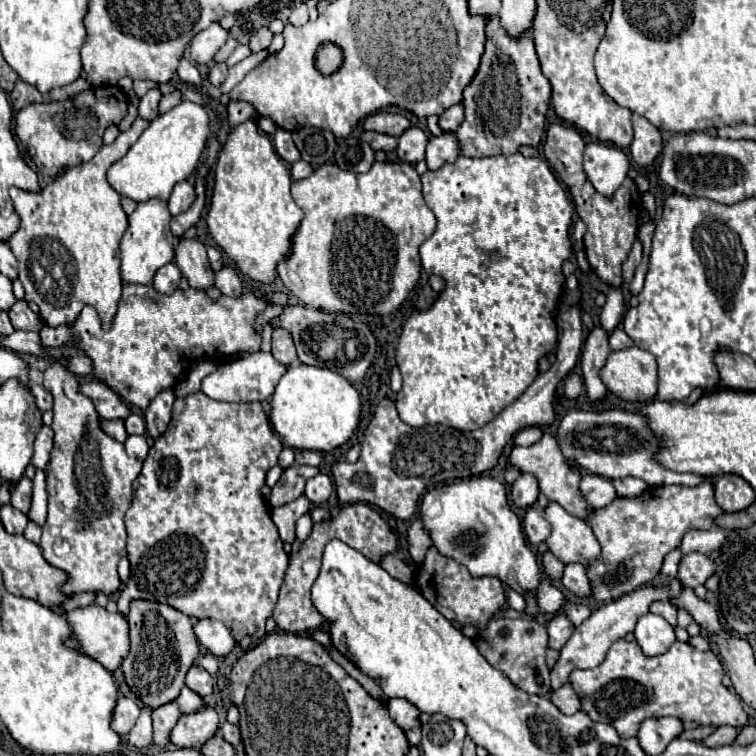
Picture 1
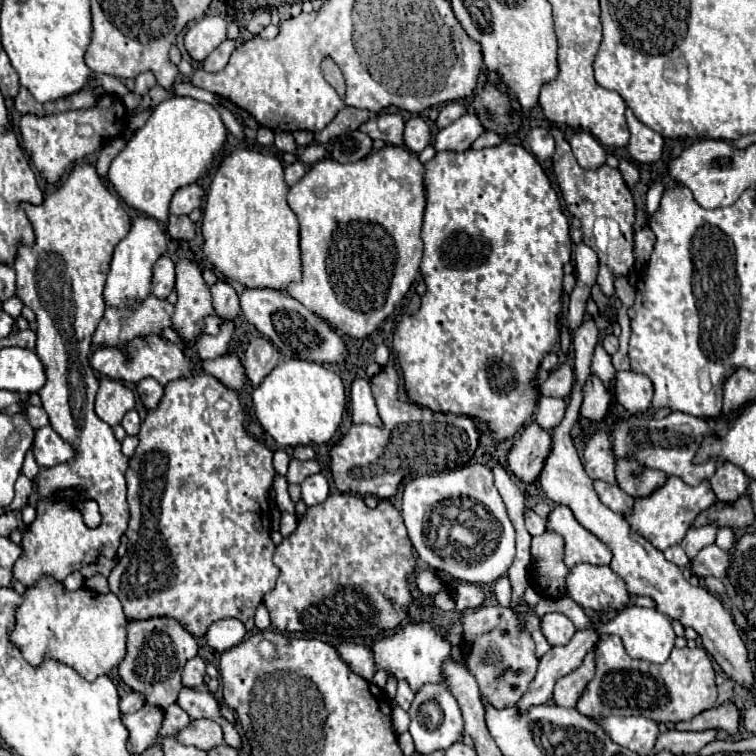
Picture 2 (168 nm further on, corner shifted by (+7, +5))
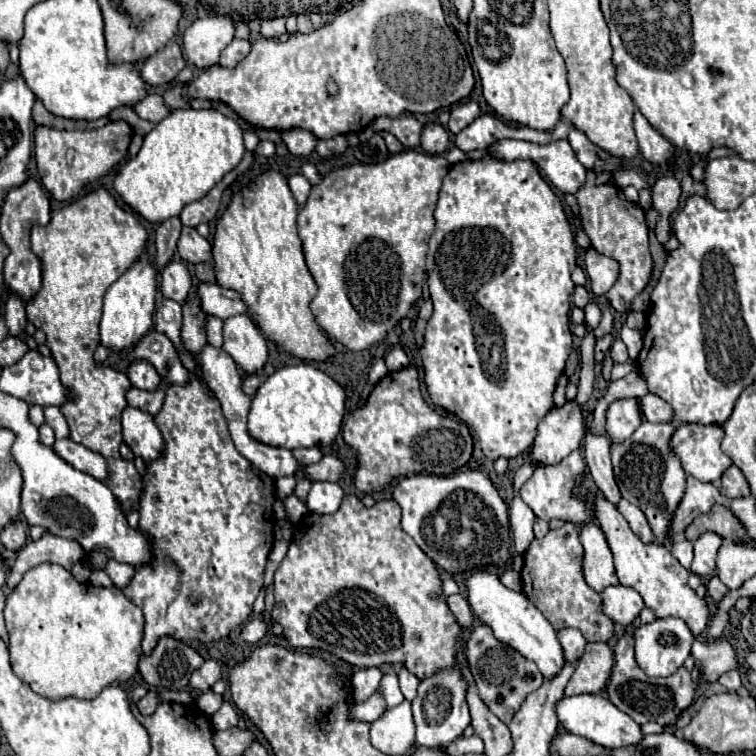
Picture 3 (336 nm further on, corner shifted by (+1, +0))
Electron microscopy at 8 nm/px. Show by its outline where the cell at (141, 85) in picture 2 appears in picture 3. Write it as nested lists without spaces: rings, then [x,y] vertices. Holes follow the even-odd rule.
[[[173,42],[141,64],[141,78],[149,86],[157,88],[157,86],[165,86],[171,80],[175,80],[175,76],[183,68],[185,68],[185,60],[183,60],[181,48]]]

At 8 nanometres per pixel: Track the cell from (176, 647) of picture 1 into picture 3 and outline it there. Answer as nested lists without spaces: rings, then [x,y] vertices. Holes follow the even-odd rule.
[[[159,638],[153,654],[139,658],[139,672],[149,686],[165,690],[187,690],[193,670],[205,660],[199,652],[177,638]]]

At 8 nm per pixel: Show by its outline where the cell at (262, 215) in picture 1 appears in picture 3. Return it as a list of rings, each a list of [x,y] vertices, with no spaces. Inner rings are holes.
[[[267,170],[257,178],[249,180],[245,186],[241,186],[217,220],[213,236],[215,274],[219,286],[231,288],[243,296],[243,300],[249,304],[249,310],[253,312],[255,324],[265,336],[269,336],[277,344],[279,350],[307,360],[325,360],[333,354],[333,346],[327,342],[325,332],[317,326],[309,310],[309,300],[317,294],[317,284],[311,278],[303,258],[301,238],[295,226],[297,210],[299,206],[289,190],[287,178],[277,170]]]

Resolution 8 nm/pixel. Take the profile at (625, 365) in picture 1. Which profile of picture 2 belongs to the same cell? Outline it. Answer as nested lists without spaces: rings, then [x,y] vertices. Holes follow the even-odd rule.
[[[619,371],[615,377],[615,397],[629,413],[647,413],[651,409],[653,385],[647,377],[635,371]]]

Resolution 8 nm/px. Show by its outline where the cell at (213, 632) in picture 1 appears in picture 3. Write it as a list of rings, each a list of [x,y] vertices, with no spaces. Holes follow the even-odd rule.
[[[257,616],[257,618],[251,618],[245,626],[243,626],[243,630],[241,630],[241,640],[243,642],[247,642],[247,644],[257,644],[263,636],[265,636],[265,632],[267,632],[267,624]]]

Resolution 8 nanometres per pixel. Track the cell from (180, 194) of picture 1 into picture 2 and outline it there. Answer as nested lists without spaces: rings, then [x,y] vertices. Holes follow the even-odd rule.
[[[199,183],[187,185],[173,195],[169,213],[171,215],[189,215],[193,209],[201,207],[201,199],[203,199],[203,187]]]

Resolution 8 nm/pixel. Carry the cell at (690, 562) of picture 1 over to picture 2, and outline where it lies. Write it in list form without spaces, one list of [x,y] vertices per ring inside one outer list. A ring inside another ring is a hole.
[[[709,545],[707,549],[701,549],[699,555],[691,561],[691,567],[687,569],[689,571],[687,577],[691,577],[691,573],[697,577],[707,577],[707,575],[727,577],[731,557],[733,557],[731,551],[723,551],[717,545]]]

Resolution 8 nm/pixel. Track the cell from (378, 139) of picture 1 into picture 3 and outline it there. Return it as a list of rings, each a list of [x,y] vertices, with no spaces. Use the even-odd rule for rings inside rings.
[[[399,116],[399,118],[375,118],[371,122],[371,128],[375,132],[391,132],[405,148],[417,148],[419,146],[419,134],[421,134],[421,122],[415,116]]]

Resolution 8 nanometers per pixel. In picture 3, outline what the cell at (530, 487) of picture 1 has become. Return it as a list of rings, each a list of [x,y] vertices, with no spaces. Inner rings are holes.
[[[565,402],[561,408],[551,408],[537,428],[529,458],[537,466],[553,466],[567,458],[585,436],[581,408]]]

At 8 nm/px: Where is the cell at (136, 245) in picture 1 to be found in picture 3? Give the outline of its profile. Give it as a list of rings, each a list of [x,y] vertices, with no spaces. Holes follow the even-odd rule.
[[[137,258],[131,268],[115,280],[107,294],[105,294],[105,306],[103,306],[103,318],[99,324],[101,330],[101,344],[111,350],[127,350],[133,344],[137,344],[151,328],[153,324],[153,312],[155,312],[155,300],[157,300],[157,272],[149,258]]]

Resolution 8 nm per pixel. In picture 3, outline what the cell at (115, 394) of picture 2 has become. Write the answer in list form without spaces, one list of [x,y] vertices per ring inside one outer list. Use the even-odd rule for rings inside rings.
[[[165,382],[161,384],[161,388],[157,392],[141,392],[139,388],[129,388],[125,398],[127,398],[127,406],[145,410],[151,416],[155,416],[161,410],[161,404],[165,398]]]

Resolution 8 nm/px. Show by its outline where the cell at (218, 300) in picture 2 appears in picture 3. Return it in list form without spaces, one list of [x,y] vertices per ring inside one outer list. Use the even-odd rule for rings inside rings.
[[[247,314],[223,320],[223,338],[225,338],[223,350],[245,372],[255,374],[265,366],[267,362],[265,336]]]

